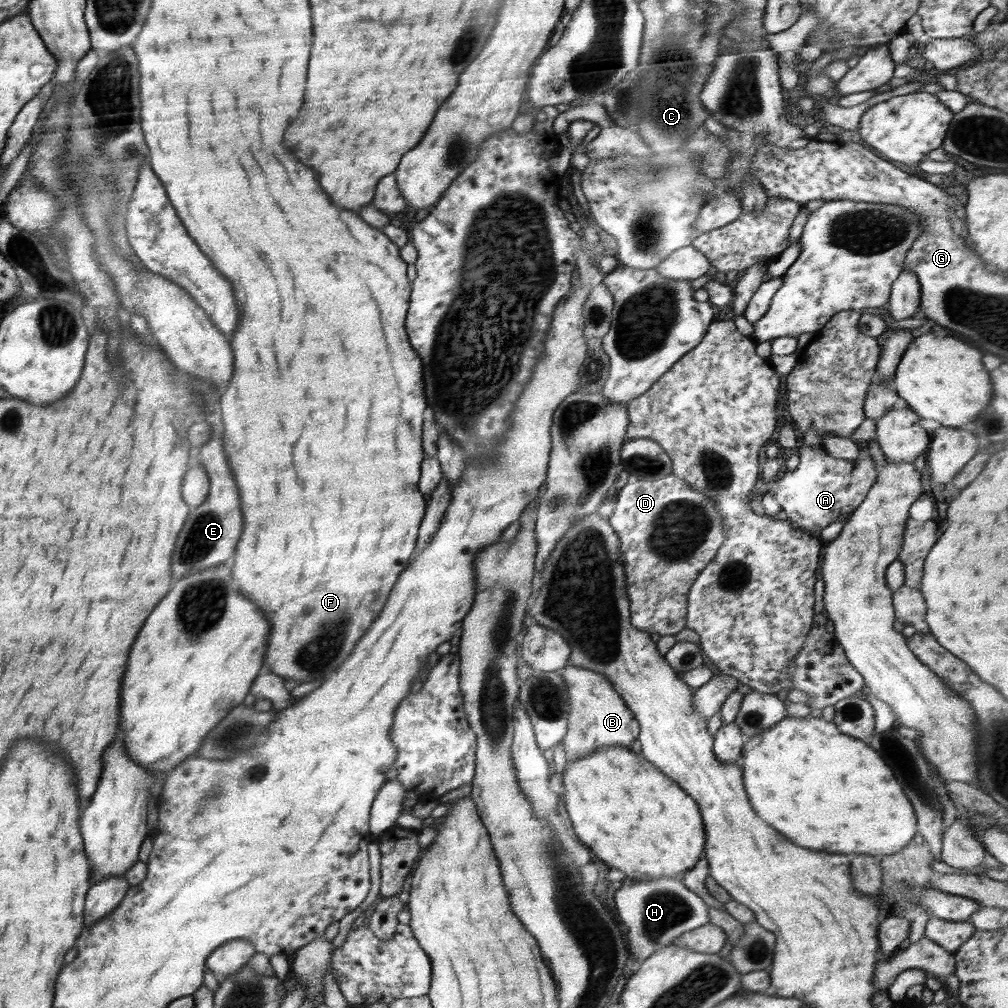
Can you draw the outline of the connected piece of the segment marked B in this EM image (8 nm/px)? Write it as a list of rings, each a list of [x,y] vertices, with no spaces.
[[[570,664],[563,669],[562,677],[566,681],[568,705],[570,705],[567,731],[561,742],[567,762],[580,760],[596,752],[598,748],[612,746],[630,748],[632,742],[638,738],[640,726],[632,710],[620,698],[615,688],[612,688],[606,675]]]

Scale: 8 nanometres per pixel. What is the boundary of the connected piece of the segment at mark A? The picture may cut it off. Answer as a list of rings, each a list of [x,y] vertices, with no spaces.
[[[801,444],[799,464],[793,471],[786,471],[772,483],[767,492],[775,498],[782,508],[782,517],[792,529],[808,532],[822,531],[836,520],[846,521],[852,511],[865,500],[877,477],[874,459],[868,448],[860,448],[854,460],[834,458],[821,447]]]

